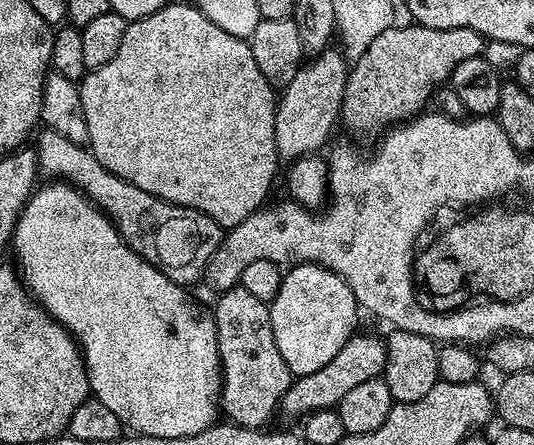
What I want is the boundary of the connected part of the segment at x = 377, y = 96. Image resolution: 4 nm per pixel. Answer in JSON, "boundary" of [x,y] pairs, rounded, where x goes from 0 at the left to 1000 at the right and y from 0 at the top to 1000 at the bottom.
{"boundary":[[[749,52],[715,72],[715,79],[680,115],[674,130],[657,139],[637,243],[637,272],[648,288],[661,290],[667,299],[710,301],[732,283],[772,270],[773,263],[796,252],[818,200],[845,175],[850,151],[858,151],[865,133],[895,128],[906,117],[910,85],[895,79],[895,70],[880,70],[873,61],[815,65],[777,52],[762,54]]]}

